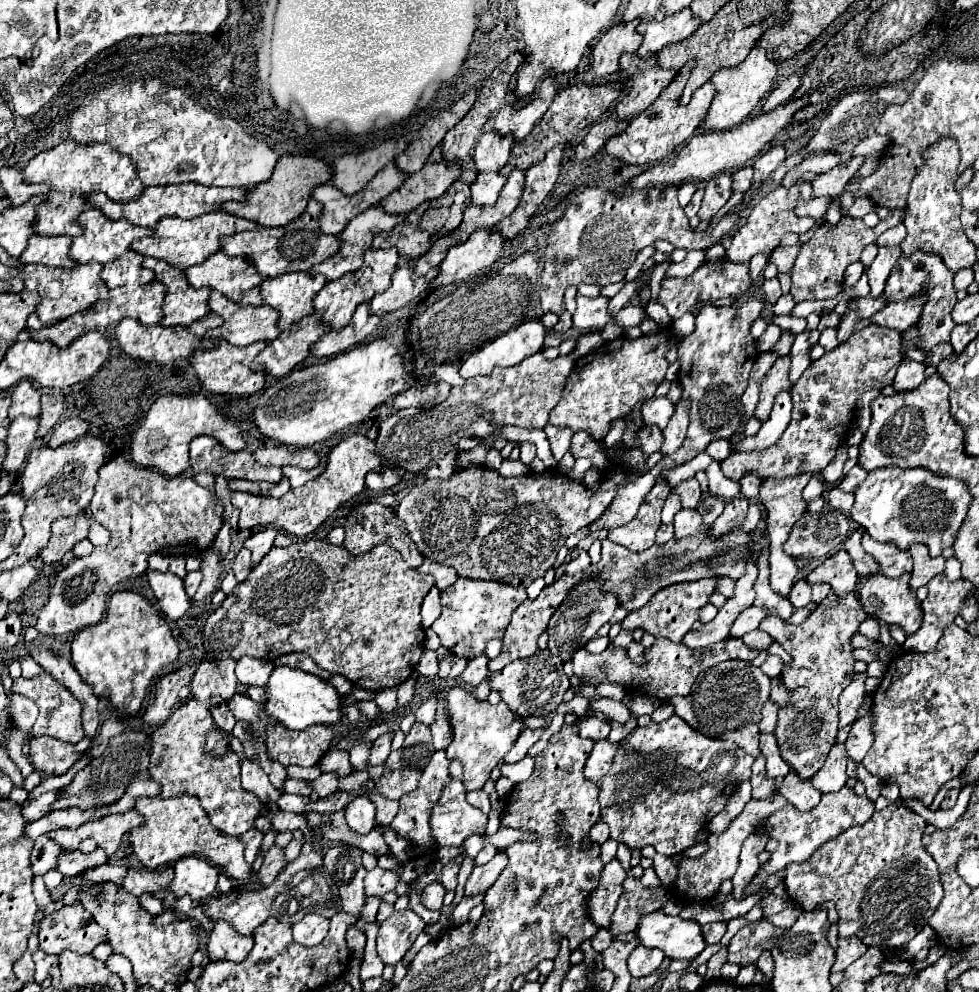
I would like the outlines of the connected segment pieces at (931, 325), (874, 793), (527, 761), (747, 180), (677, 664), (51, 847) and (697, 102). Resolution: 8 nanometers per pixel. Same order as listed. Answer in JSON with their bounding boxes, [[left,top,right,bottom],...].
[[884,249,956,351],[858,763,882,801],[500,757,534,783],[732,165,754,193],[572,637,758,701],[30,835,64,875],[604,65,714,165]]

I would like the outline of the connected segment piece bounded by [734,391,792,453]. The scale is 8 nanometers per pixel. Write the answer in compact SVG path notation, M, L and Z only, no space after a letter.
M782 391L780 395L776 395L774 401L774 409L768 417L766 423L762 423L758 435L746 437L736 441L734 451L736 453L748 453L748 451L760 451L770 447L772 443L778 441L778 437L782 437L782 433L786 431L788 423L790 423L790 411L792 411L792 399L790 399L790 391Z

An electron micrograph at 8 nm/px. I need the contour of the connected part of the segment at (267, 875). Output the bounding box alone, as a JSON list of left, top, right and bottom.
[258,847,284,887]

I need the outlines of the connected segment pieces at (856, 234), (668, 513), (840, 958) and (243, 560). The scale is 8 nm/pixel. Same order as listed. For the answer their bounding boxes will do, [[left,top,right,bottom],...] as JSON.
[[790,209,904,301],[662,495,680,523],[832,939,866,971],[232,549,252,583]]

